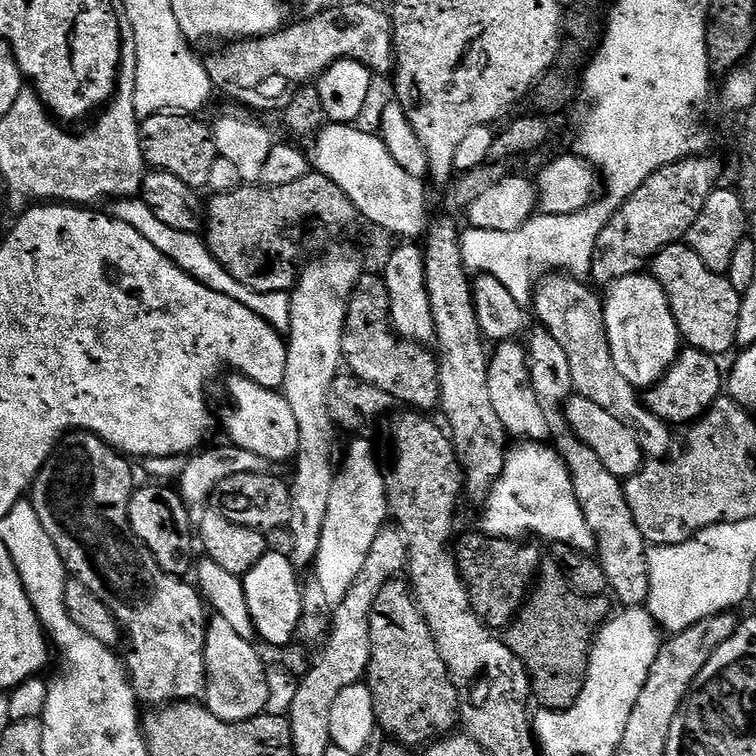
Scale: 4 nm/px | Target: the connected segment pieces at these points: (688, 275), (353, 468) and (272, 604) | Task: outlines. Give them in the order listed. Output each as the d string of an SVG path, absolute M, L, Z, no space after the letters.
M686 242L671 244L653 256L650 274L666 290L670 310L676 319L681 341L689 348L720 358L736 344L738 310L742 295L728 280L727 275L710 270Z
M356 440L348 448L344 465L339 465L336 481L330 490L330 506L326 506L326 520L322 522L322 542L314 561L314 578L326 594L326 602L340 604L350 590L356 576L366 562L366 554L374 538L390 520L388 485L385 473L380 473L376 456L364 440Z
M275 550L264 553L264 557L243 576L246 606L256 627L257 637L276 648L287 649L291 640L297 639L296 627L302 618L302 580L291 555Z

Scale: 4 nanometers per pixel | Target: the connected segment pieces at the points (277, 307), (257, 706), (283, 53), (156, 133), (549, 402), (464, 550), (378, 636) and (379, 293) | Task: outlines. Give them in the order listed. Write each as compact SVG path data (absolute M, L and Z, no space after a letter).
M139 198L117 200L111 205L110 212L117 220L126 222L126 226L134 226L134 230L138 230L138 234L142 234L142 238L146 238L146 242L150 242L150 246L162 250L162 254L166 254L166 258L173 260L186 274L190 274L208 288L218 290L238 302L242 302L242 306L254 310L254 314L261 316L277 332L287 333L290 322L290 306L292 305L288 292L259 292L253 288L242 286L242 282L238 282L238 278L231 276L215 260L203 235L195 236L192 230L185 230L183 227L162 222L162 218L158 218L156 212L150 210L150 206L146 206L144 201Z
M213 615L204 634L204 675L206 707L222 722L240 722L265 711L268 704L268 672L256 653L257 645L236 633L226 618Z
M347 2L340 8L326 10L307 18L300 18L297 24L289 23L279 32L270 36L253 36L236 38L225 46L221 52L204 60L204 69L210 74L210 82L217 93L229 96L256 112L281 111L282 105L291 98L299 88L305 87L311 78L318 78L335 60L353 60L362 62L374 74L388 74L393 71L396 62L396 47L392 37L392 18L387 11L371 8L368 4Z
M160 113L145 117L139 130L139 145L142 146L145 163L156 169L180 178L193 190L208 186L211 163L216 157L210 128L196 120L197 117L183 113Z
M536 326L530 332L527 333L528 340L526 339L528 381L532 384L536 401L542 410L542 418L546 418L546 426L550 428L551 443L570 470L578 506L582 506L582 514L590 526L593 538L596 539L595 551L606 574L608 592L614 600L616 595L617 602L624 608L647 605L650 590L649 545L642 538L642 530L638 530L638 522L634 522L634 514L630 514L621 477L606 470L602 458L598 458L598 454L594 454L594 450L590 450L586 442L582 442L572 433L572 428L564 417L564 406L574 395L574 378L570 374L566 350L562 350L558 338L554 338L554 334L550 334L550 330L543 326Z
M483 534L464 536L458 540L454 544L454 555L460 576L468 587L472 608L489 628L507 628L516 619L517 612L530 595L542 559L541 545L524 544L528 542L520 538L500 540L497 536Z
M393 578L372 602L370 658L366 673L381 733L409 749L427 746L451 733L460 718L460 695L438 654L430 626L416 605L409 585Z
M368 272L361 273L360 282L356 290L352 293L351 297L348 299L347 306L347 316L344 319L343 326L343 338L342 338L343 354L342 358L345 367L349 370L351 375L359 378L360 381L364 381L372 386L378 386L378 390L386 390L386 394L392 396L393 401L402 403L401 405L407 406L412 410L419 410L421 413L428 414L431 413L431 408L435 409L440 402L440 366L435 355L432 356L428 353L429 349L425 345L418 344L414 340L406 340L396 335L395 331L390 327L390 321L388 319L388 291L384 286L383 279L379 273L368 274Z

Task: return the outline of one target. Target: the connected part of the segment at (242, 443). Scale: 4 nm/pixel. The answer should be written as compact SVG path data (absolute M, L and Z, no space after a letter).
M232 374L229 377L228 396L232 399L232 409L224 416L227 439L239 448L250 450L252 454L258 454L269 462L291 461L300 445L300 435L294 410L290 410L286 398L277 389L258 386L258 382L246 376Z

